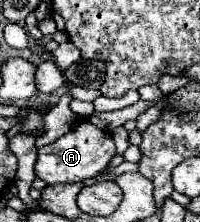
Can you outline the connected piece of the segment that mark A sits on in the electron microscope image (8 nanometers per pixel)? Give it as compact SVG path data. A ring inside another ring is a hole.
M81 121L77 127L73 127L69 133L59 137L55 143L41 147L37 151L37 163L35 163L35 175L41 177L47 183L77 183L85 181L89 177L99 175L107 169L109 161L115 155L115 143L113 137L91 125L89 121Z

